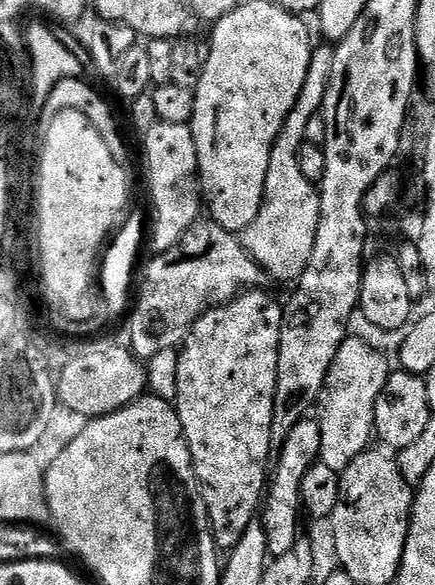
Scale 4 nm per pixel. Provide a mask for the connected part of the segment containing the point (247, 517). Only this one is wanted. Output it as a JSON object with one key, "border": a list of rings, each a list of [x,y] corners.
{"border":[[[262,288],[248,290],[226,305],[209,310],[201,320],[194,323],[178,355],[178,419],[184,428],[198,485],[202,487],[210,529],[222,552],[231,551],[244,536],[248,524],[259,517],[267,493],[268,471],[272,466],[272,404],[276,396],[276,364],[284,306],[281,301],[278,303],[272,295],[266,293],[270,292]]]}

